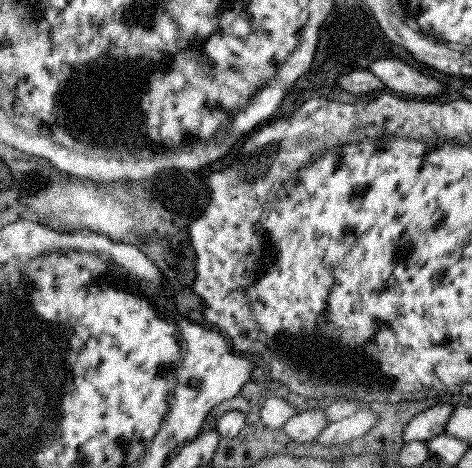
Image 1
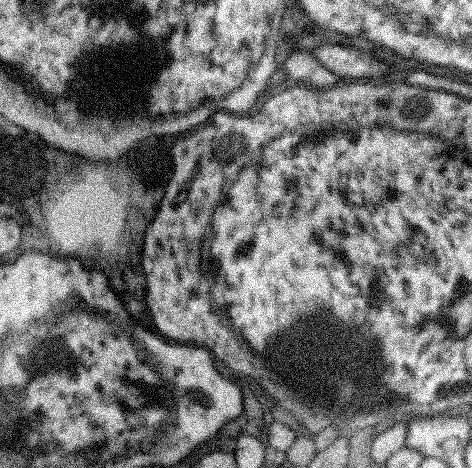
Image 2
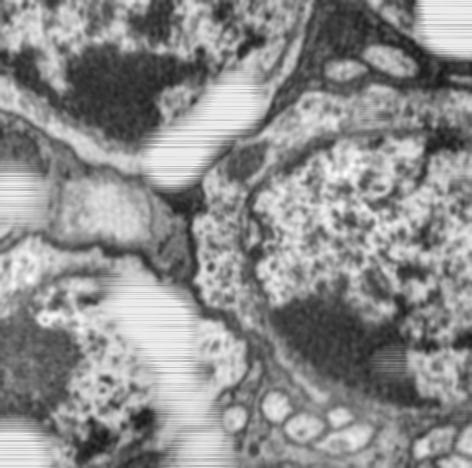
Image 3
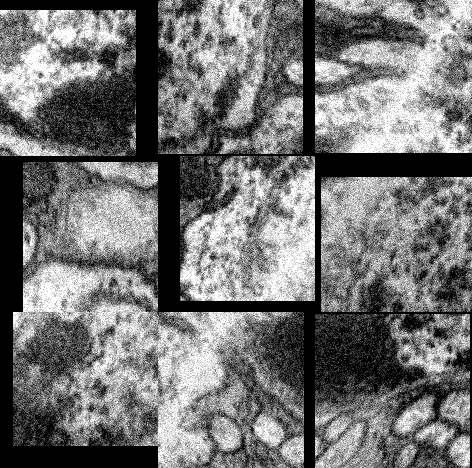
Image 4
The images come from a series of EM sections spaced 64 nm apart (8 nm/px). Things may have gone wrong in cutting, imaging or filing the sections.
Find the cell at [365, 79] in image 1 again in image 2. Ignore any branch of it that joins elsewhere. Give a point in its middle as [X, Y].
[301, 67]

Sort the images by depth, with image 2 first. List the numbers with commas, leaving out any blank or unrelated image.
2, 4, 3, 1

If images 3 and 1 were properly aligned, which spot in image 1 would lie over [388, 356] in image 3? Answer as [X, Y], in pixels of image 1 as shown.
[367, 361]

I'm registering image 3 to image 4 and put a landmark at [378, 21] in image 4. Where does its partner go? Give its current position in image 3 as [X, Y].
[376, 23]

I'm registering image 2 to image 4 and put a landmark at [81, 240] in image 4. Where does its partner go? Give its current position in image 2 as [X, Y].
[60, 230]

